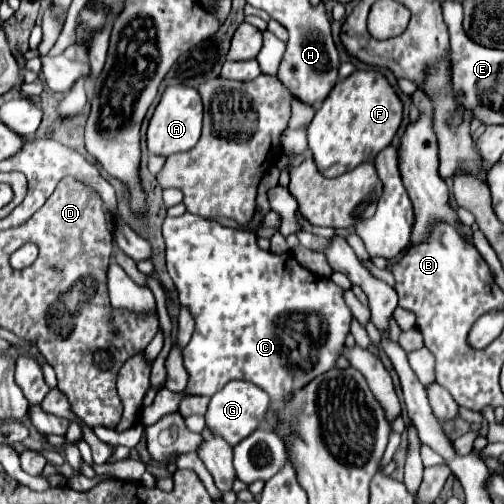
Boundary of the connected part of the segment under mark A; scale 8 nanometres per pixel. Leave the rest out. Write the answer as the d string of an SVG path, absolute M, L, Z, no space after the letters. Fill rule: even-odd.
M172 85L166 87L166 91L160 97L160 103L150 119L148 125L148 151L154 155L172 155L180 151L188 151L196 145L200 139L200 127L202 127L202 101L194 87L186 85Z

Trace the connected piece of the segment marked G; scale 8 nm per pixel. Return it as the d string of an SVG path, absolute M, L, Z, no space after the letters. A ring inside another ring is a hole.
M230 381L210 399L210 405L206 411L206 425L210 425L214 433L222 435L234 447L266 419L268 407L270 407L270 397L266 391L258 389L254 383L248 383L248 381Z

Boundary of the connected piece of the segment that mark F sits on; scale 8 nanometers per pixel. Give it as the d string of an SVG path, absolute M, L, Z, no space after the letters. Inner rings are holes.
M354 71L350 77L338 81L324 103L318 107L314 121L310 121L308 147L314 155L316 167L324 177L338 177L346 171L352 171L360 163L374 161L374 157L386 149L396 137L396 131L402 125L404 109L394 87L388 79L374 71Z

